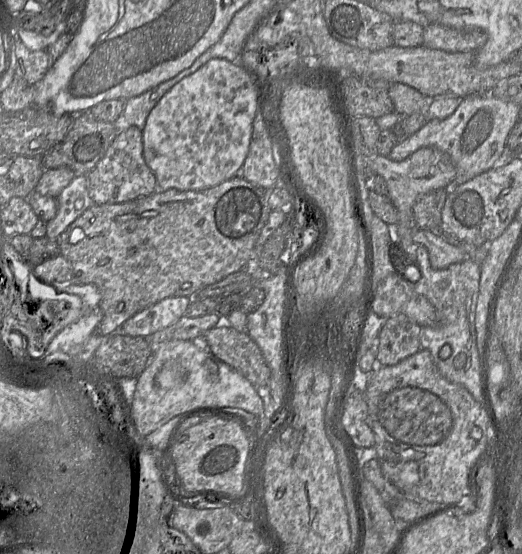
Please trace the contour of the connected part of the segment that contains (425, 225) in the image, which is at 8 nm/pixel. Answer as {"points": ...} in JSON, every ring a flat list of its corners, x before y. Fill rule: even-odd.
{"points":[[447,187,431,190,415,200,412,213,418,228,429,231,441,230,441,214,447,191]]}

